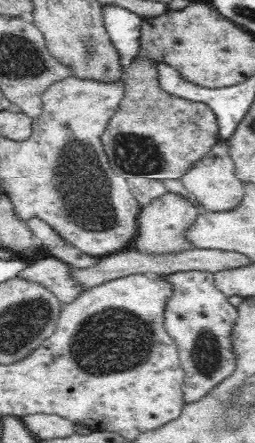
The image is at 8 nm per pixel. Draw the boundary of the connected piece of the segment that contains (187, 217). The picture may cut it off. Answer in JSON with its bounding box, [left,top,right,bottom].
[133,192,205,255]

